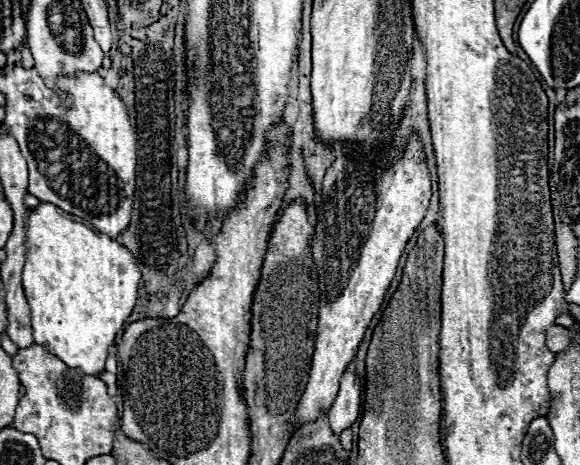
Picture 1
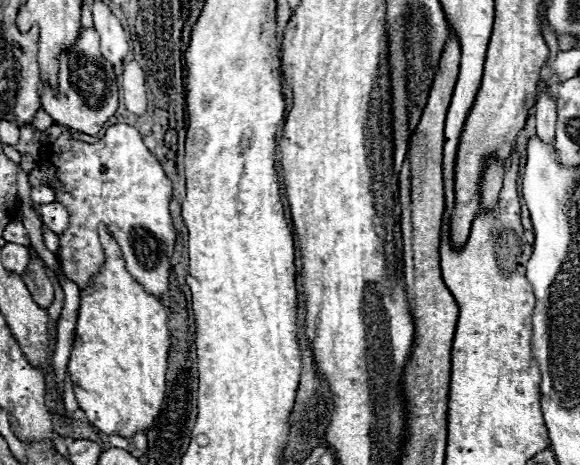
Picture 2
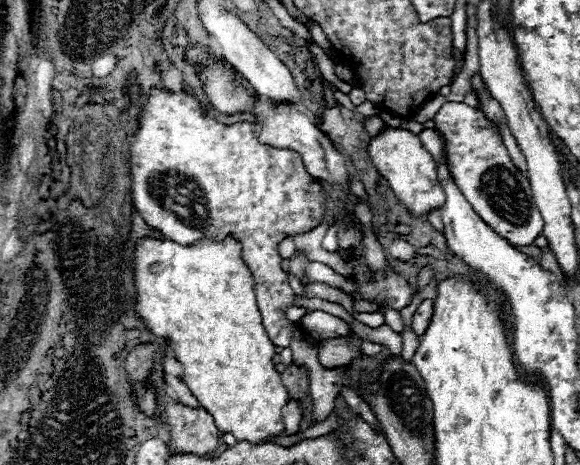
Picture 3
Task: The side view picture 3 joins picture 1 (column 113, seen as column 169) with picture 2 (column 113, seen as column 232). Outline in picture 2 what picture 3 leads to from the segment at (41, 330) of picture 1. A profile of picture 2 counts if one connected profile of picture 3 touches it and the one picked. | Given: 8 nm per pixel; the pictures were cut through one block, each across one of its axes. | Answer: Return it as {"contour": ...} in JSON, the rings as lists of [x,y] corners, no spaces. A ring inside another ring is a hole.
{"contour":[[[100,226],[98,234],[106,252],[106,262],[102,266],[102,272],[94,278],[94,284],[80,290],[78,324],[68,372],[74,382],[78,406],[86,412],[88,422],[110,436],[132,438],[136,432],[148,432],[154,426],[164,404],[170,350],[170,330],[166,326],[168,314],[162,302],[156,296],[144,292],[144,288],[126,272],[122,252],[106,226]]]}

